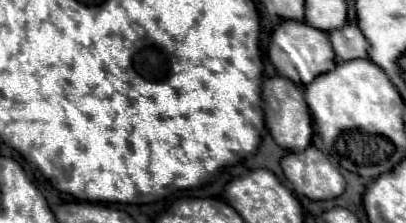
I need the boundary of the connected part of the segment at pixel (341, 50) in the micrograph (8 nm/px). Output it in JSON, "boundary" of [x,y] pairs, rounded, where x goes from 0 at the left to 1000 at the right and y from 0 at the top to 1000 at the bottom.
{"boundary":[[[847,112],[847,130],[823,130],[813,148],[813,184],[828,256],[842,274],[906,256],[906,184],[887,148],[882,112]]]}

